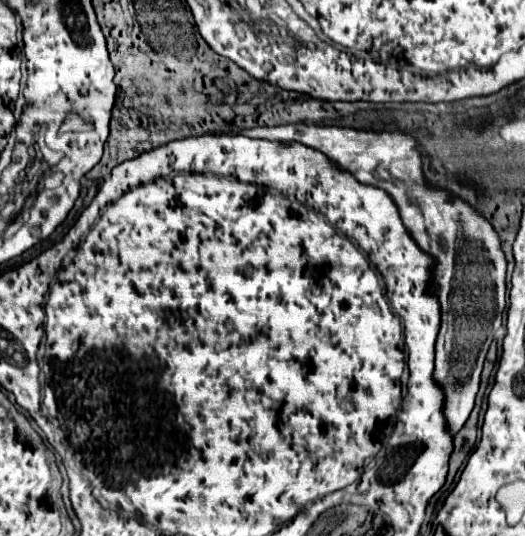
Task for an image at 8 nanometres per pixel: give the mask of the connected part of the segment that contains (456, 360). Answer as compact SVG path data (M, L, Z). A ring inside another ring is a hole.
M286 124L276 128L250 128L240 130L238 134L248 138L262 138L270 142L298 142L316 152L322 152L330 162L334 162L340 170L350 172L358 182L382 188L398 208L400 220L406 226L410 238L418 244L418 248L434 258L434 266L430 268L430 286L428 292L440 300L440 314L442 324L436 338L436 364L434 364L434 380L444 392L444 418L448 432L456 436L462 426L466 424L472 408L474 398L480 386L480 372L488 352L490 342L494 340L494 332L502 326L502 312L504 312L504 298L506 298L506 260L500 248L500 238L496 236L492 224L474 208L470 208L464 200L452 198L444 190L434 190L424 184L422 176L422 162L420 152L416 150L414 136L410 134L382 134L370 130L354 130L354 128L340 128L340 126L312 126L312 124Z

